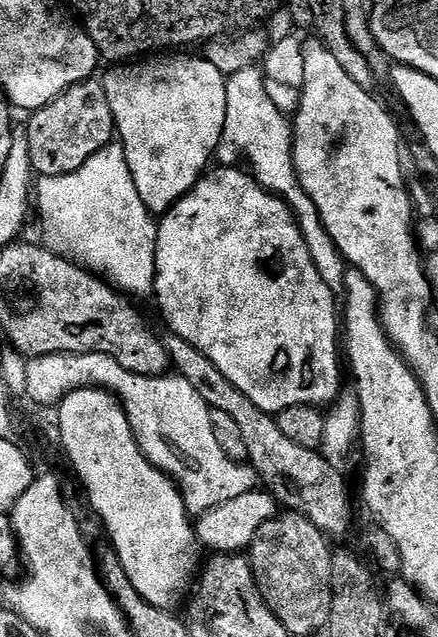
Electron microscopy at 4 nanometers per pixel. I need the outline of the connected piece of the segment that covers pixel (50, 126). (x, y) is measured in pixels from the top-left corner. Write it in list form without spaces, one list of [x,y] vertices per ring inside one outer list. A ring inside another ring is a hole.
[[[98,79],[79,81],[57,99],[49,101],[43,109],[33,110],[29,117],[30,122],[25,123],[24,130],[31,167],[38,177],[59,177],[84,167],[92,155],[99,153],[116,137],[112,110]]]

